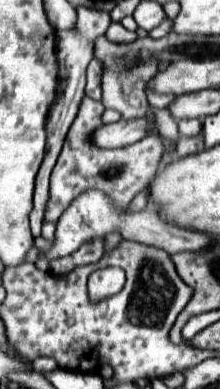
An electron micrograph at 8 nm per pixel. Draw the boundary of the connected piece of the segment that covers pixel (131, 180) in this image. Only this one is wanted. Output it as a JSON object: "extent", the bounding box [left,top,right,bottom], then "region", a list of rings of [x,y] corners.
{"extent":[45,95,165,221],"region":[[[87,95],[83,97],[79,113],[67,133],[63,151],[51,173],[51,199],[47,203],[45,221],[57,221],[61,213],[69,207],[69,203],[85,189],[101,189],[117,203],[117,207],[127,207],[133,201],[133,197],[153,181],[159,167],[159,159],[165,151],[161,137],[147,135],[145,139],[121,149],[95,147],[91,137],[103,125],[103,119],[101,119],[103,111],[105,111],[105,105],[101,101],[95,101]]]}

